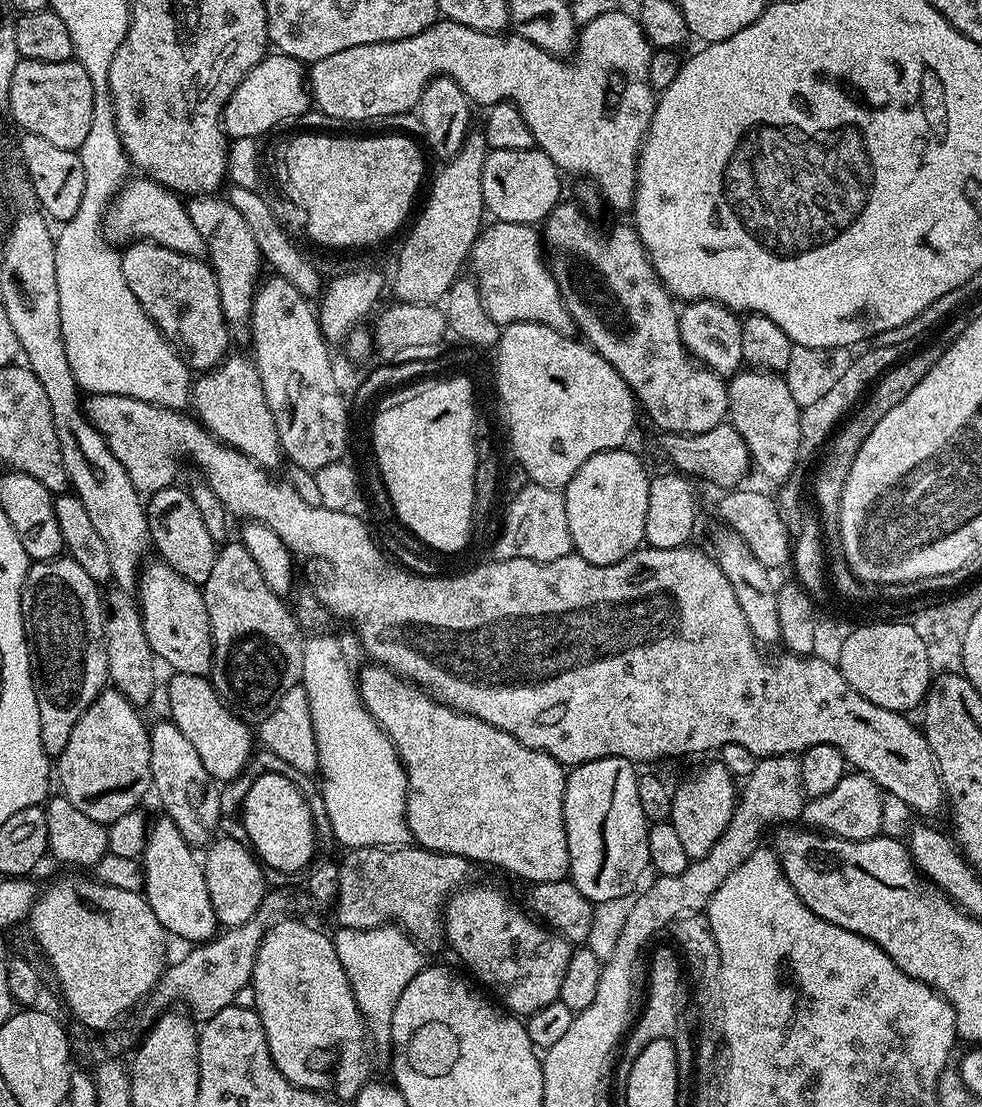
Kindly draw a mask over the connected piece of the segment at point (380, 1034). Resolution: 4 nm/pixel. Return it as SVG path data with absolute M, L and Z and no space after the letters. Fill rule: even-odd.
M393 923L382 924L378 928L340 928L337 933L334 936L334 943L338 958L342 962L342 970L346 970L346 978L352 987L358 1010L364 1015L364 1023L371 1039L373 1041L376 1039L380 1043L377 1048L375 1045L375 1055L377 1052L378 1055L387 1057L390 1052L388 1043L392 1039L394 1006L398 1006L398 998L402 998L402 990L406 990L406 986L410 986L412 979L426 967L425 953L403 928Z

